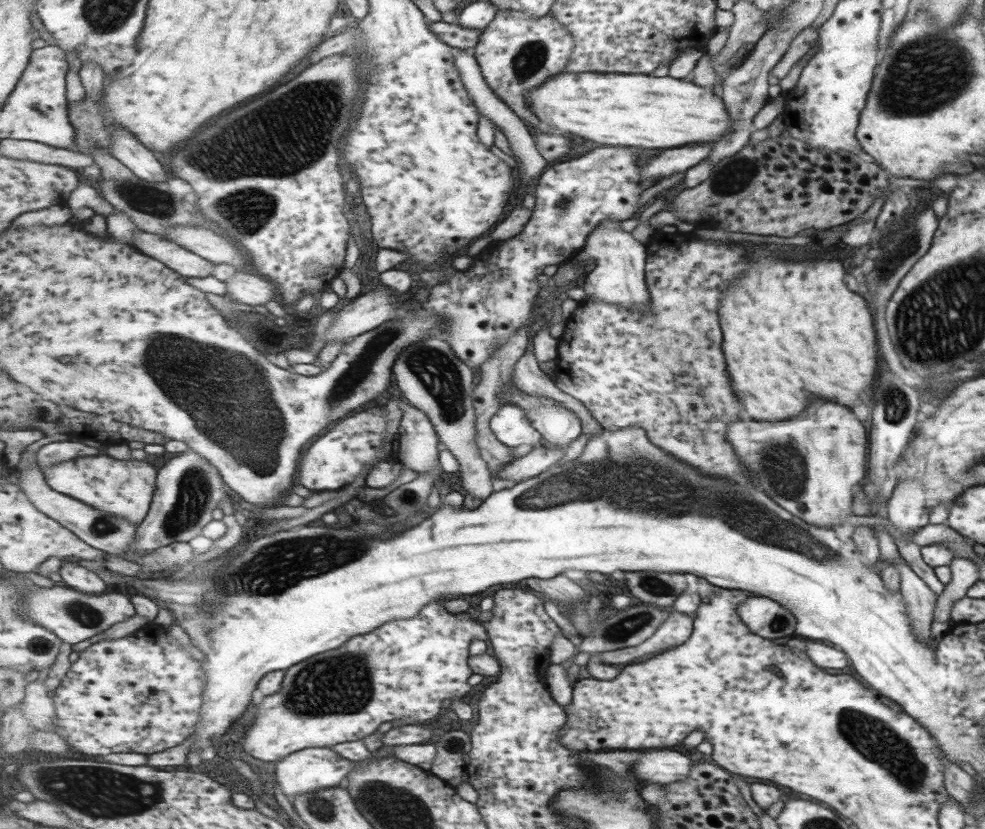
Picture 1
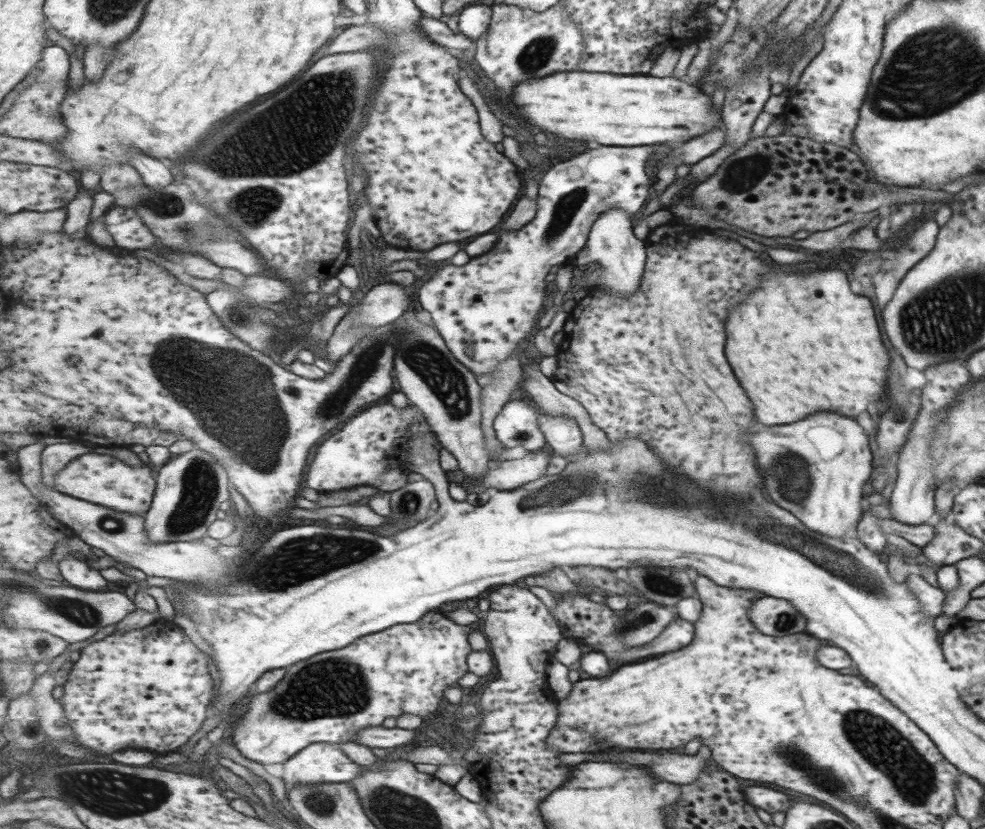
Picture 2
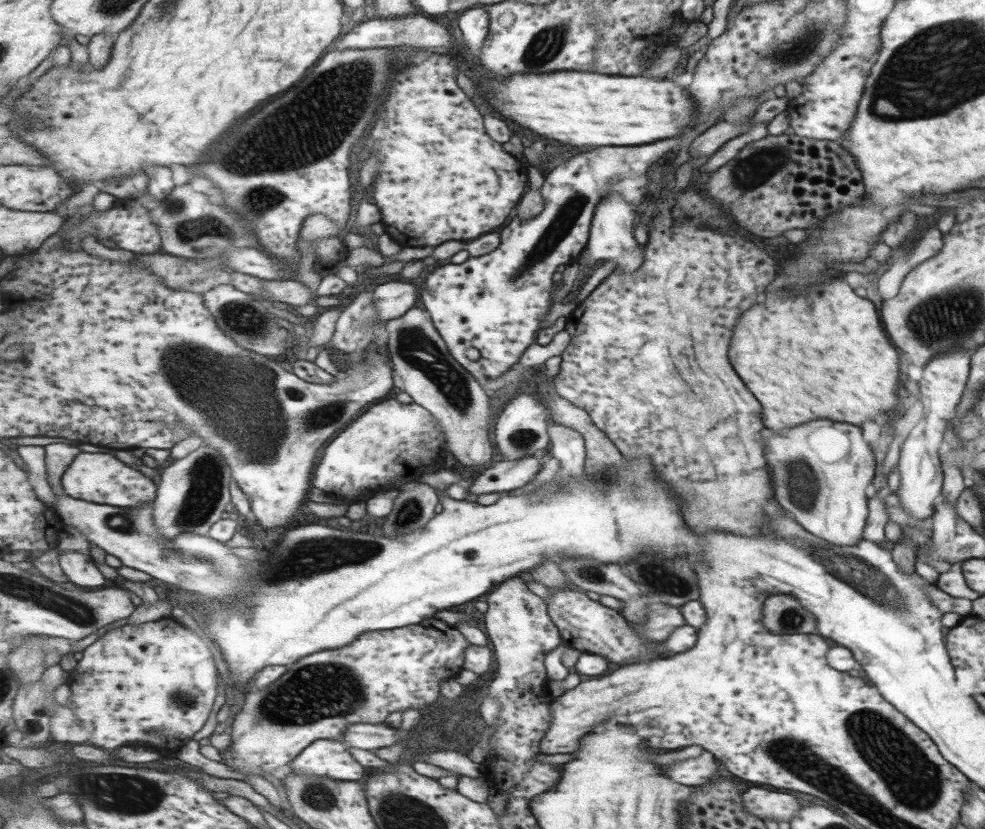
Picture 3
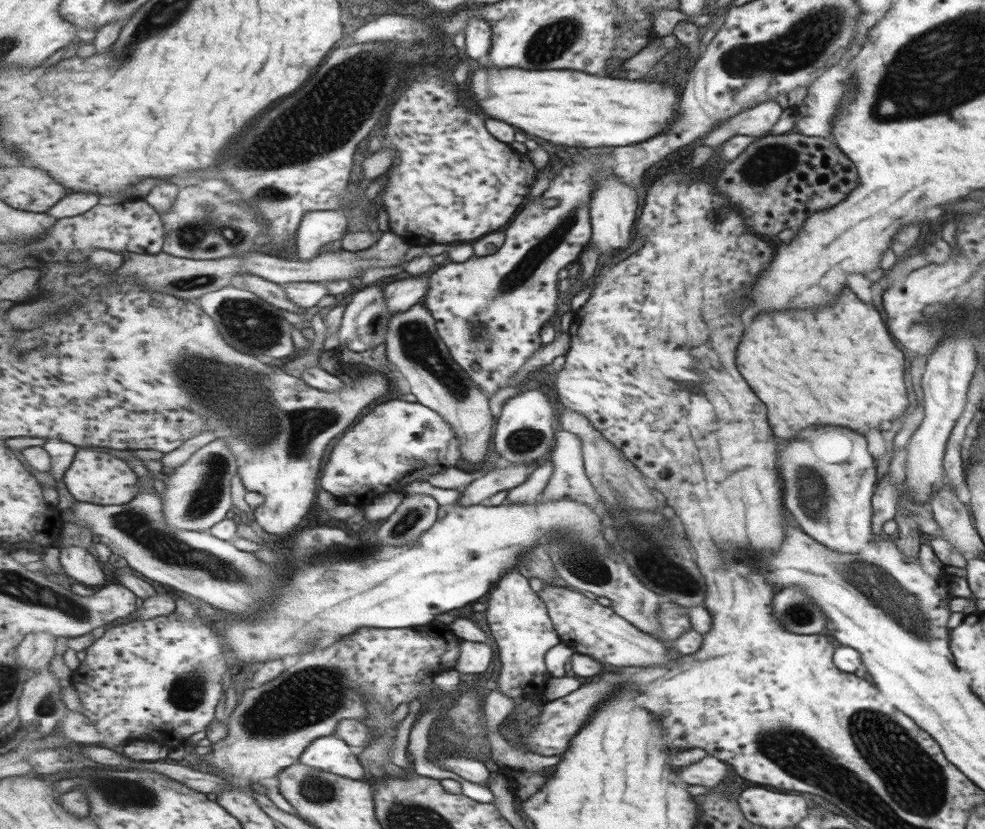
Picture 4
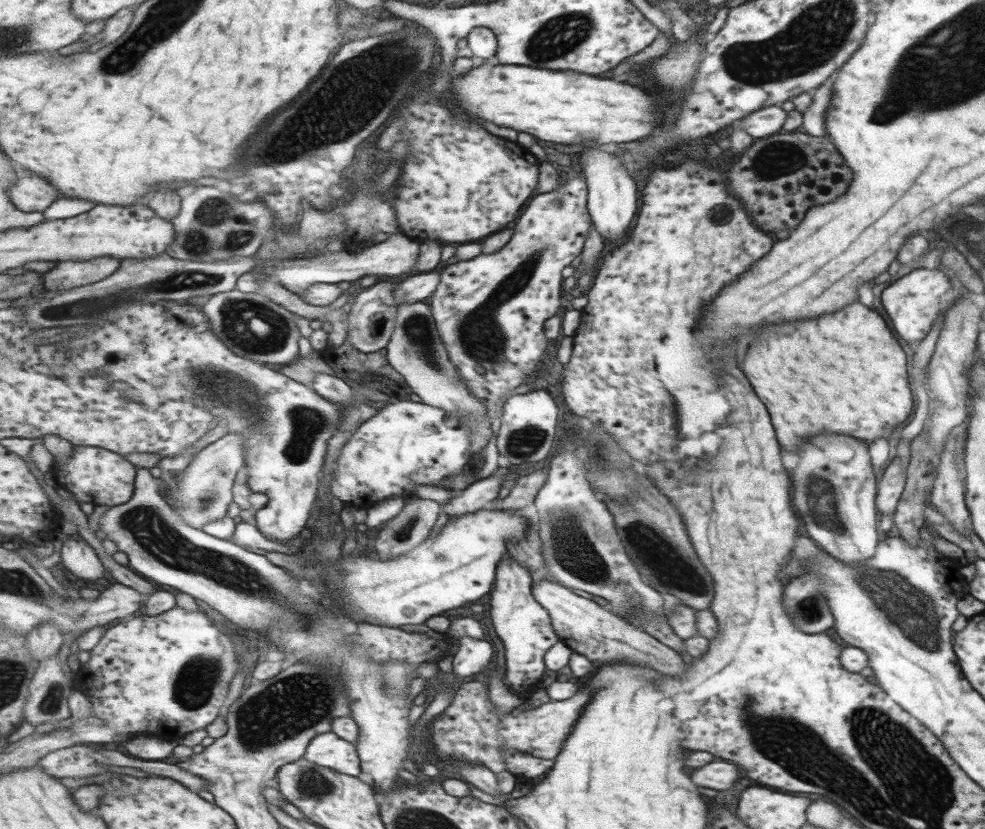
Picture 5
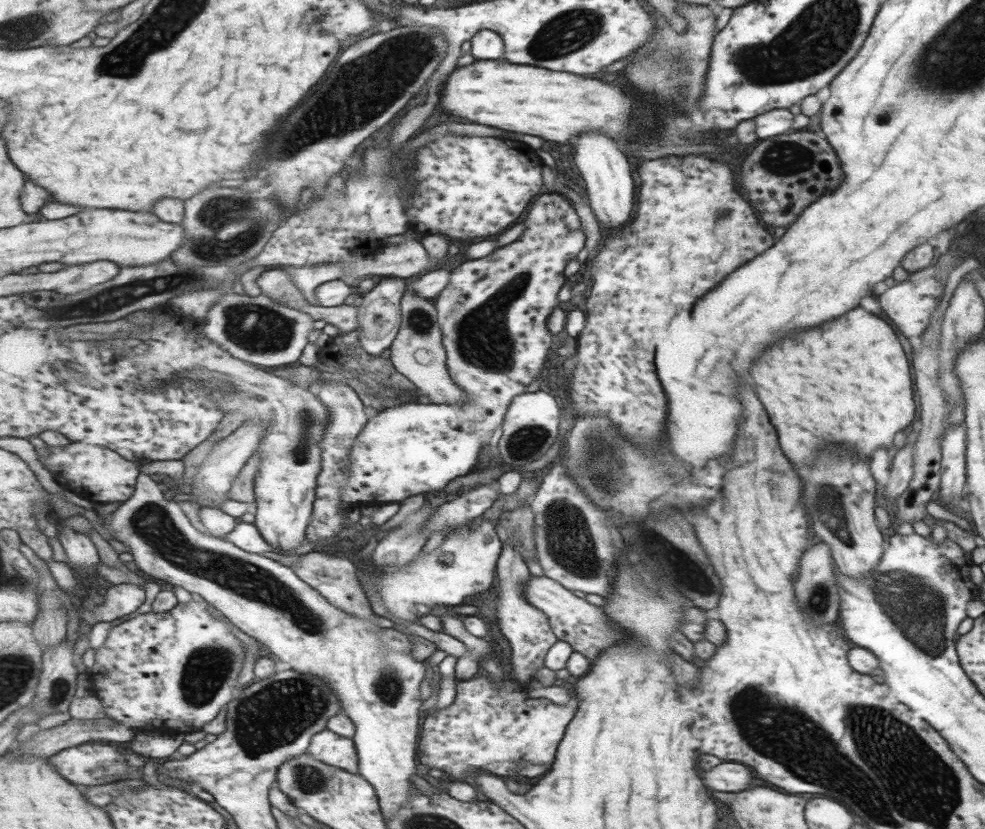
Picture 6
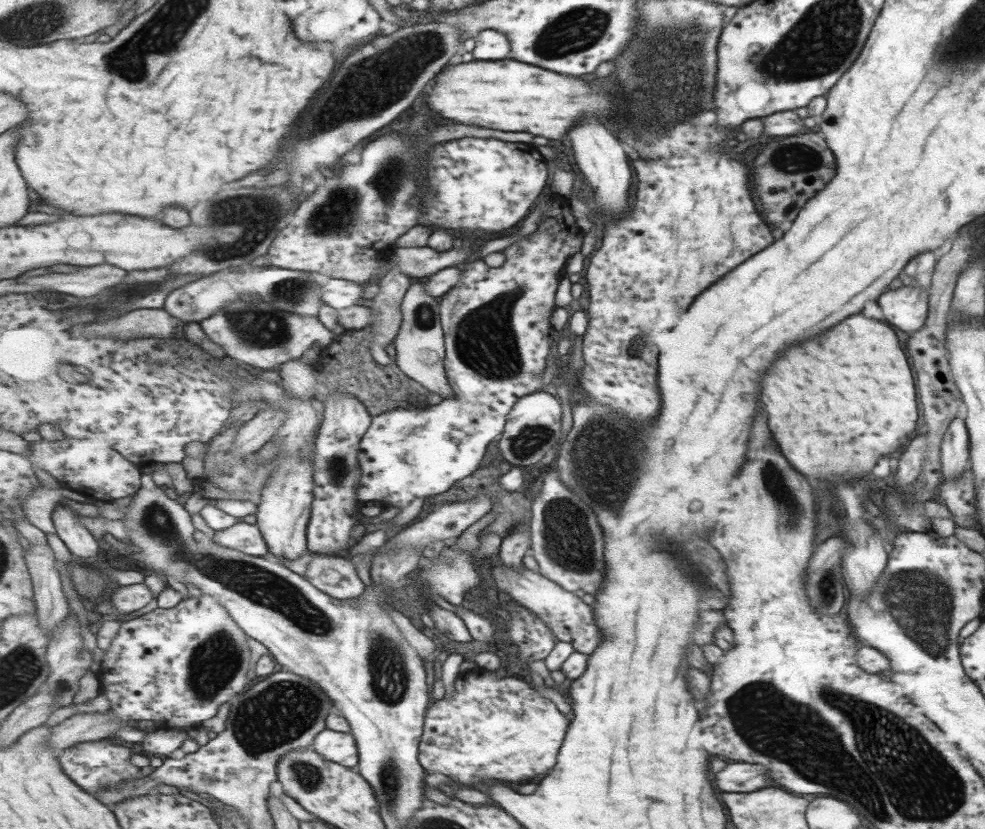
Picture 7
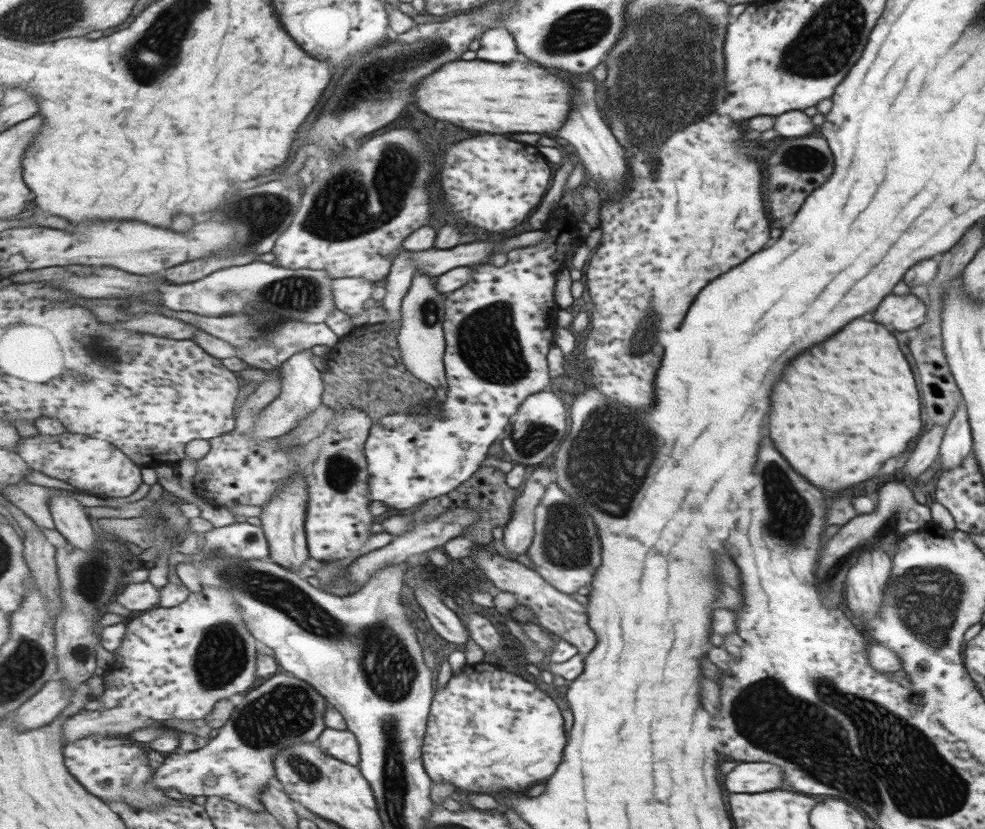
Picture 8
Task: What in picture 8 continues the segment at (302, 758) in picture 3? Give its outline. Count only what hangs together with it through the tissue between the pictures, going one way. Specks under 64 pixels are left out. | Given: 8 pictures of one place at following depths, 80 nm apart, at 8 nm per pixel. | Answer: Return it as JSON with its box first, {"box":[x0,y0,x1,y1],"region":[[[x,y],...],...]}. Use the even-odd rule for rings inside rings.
{"box":[318,727,362,766],"region":[[[327,727],[322,736],[318,738],[319,746],[335,758],[343,762],[351,763],[353,766],[360,766],[362,752],[360,742],[356,734],[349,728],[334,729]]]}

